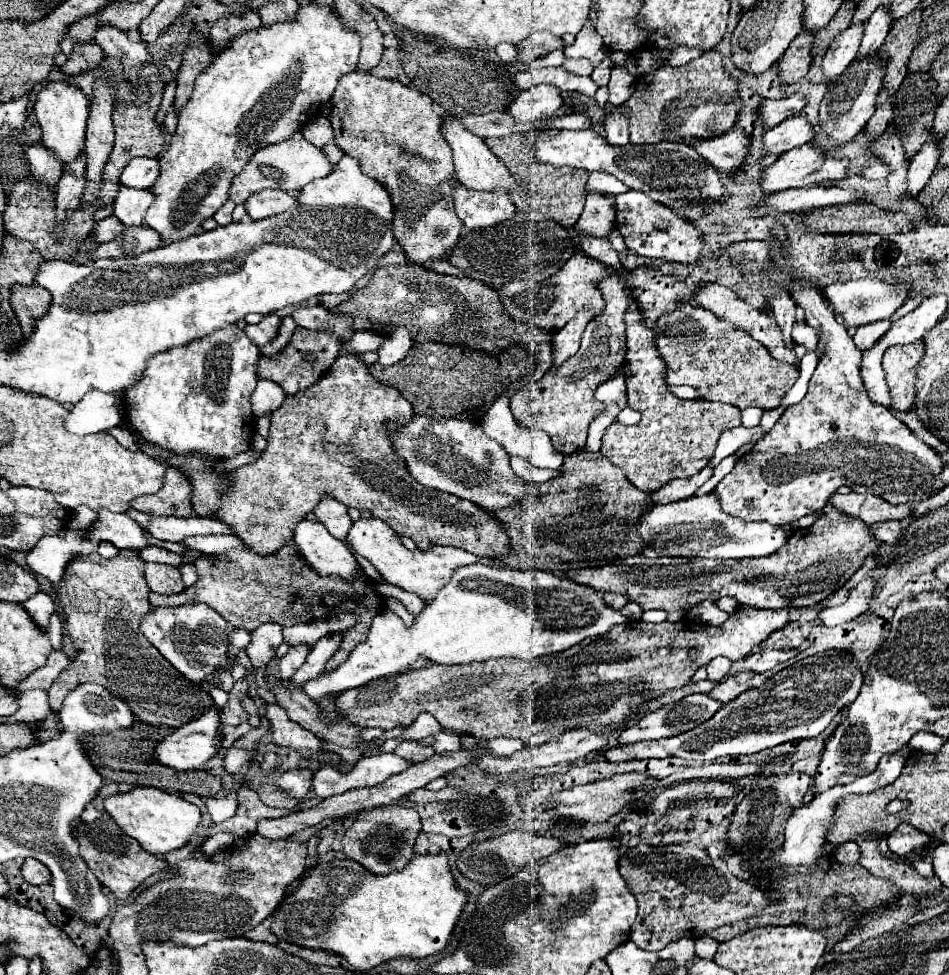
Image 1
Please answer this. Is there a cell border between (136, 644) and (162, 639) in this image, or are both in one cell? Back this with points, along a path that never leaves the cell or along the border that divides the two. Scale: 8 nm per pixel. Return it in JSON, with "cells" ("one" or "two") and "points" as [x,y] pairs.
{"cells":"two","points":[[151,607],[151,610],[142,618],[140,632],[180,674],[183,674],[183,677],[188,678],[193,683],[203,684]]}

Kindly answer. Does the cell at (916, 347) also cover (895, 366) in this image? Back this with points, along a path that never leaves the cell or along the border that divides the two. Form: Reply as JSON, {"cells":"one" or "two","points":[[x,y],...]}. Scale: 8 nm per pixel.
{"cells":"one","points":[[912,362]]}

